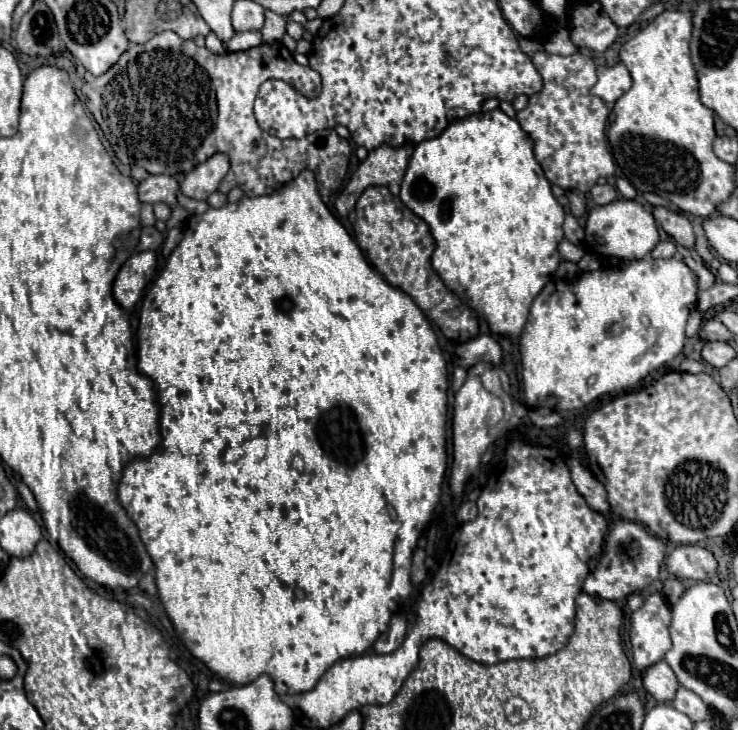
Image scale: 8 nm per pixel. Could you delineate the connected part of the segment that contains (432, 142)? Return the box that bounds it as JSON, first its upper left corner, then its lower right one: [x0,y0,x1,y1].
[400,108,564,336]

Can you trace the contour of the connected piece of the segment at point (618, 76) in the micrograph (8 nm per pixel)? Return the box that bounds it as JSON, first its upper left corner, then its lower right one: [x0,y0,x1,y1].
[592,62,632,102]

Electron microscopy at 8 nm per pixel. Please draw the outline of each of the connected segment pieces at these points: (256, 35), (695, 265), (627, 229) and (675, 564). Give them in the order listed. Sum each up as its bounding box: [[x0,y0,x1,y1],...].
[[224,32,262,52],[682,258,714,290],[586,198,658,260],[666,546,718,580]]

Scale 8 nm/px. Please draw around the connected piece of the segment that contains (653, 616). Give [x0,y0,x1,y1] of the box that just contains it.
[630,592,670,670]

